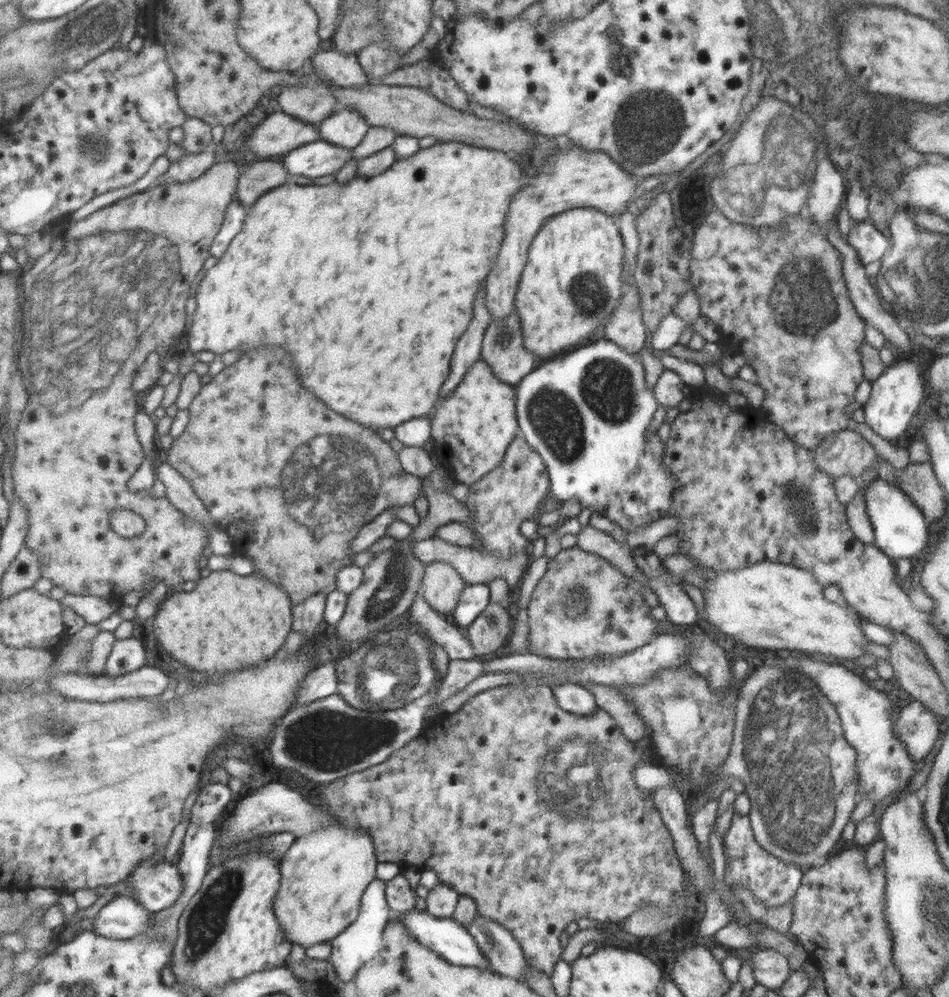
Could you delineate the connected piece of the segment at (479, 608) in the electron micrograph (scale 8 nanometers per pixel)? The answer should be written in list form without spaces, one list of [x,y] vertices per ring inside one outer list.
[[[486,583],[469,585],[462,590],[452,621],[462,627],[470,627],[485,612],[489,606],[491,590]]]

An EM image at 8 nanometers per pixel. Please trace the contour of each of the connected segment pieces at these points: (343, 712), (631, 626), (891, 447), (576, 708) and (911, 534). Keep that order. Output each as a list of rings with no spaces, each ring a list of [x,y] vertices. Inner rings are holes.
[[[437,685],[425,696],[395,710],[361,710],[351,706],[339,692],[291,709],[273,731],[270,744],[272,762],[279,768],[299,772],[313,782],[325,784],[381,765],[389,761],[395,751],[422,736],[429,727],[425,718],[436,702],[438,691]]]
[[[577,544],[573,547],[563,549],[558,556],[550,560],[550,567],[547,573],[538,582],[536,589],[533,591],[529,606],[527,606],[527,616],[529,616],[529,634],[527,636],[527,651],[550,659],[582,659],[591,660],[599,655],[611,656],[611,658],[623,656],[625,653],[631,652],[641,646],[649,644],[653,641],[653,636],[657,634],[657,626],[651,618],[647,618],[647,606],[643,604],[641,596],[639,596],[639,584],[633,582],[635,578],[629,578],[615,564],[607,561],[607,558],[602,558],[594,553],[588,553]]]
[[[856,422],[851,426],[851,430],[867,440],[875,450],[876,455],[890,463],[892,468],[905,469],[909,465],[908,450],[884,440],[871,430],[868,424]]]
[[[565,683],[554,687],[555,696],[563,710],[573,714],[590,715],[599,708],[595,696],[577,683]]]
[[[875,478],[864,489],[860,488],[860,493],[866,500],[866,514],[873,523],[874,542],[883,554],[890,555],[891,558],[913,558],[927,546],[927,526],[921,516],[921,512],[903,496],[897,488],[889,485],[887,481]]]

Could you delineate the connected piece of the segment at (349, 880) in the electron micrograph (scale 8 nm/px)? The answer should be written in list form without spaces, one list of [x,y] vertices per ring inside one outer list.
[[[331,825],[295,838],[291,848],[285,852],[281,864],[281,888],[273,904],[288,941],[311,948],[319,942],[332,942],[357,920],[362,909],[362,900],[367,887],[378,878],[377,846],[367,829]]]

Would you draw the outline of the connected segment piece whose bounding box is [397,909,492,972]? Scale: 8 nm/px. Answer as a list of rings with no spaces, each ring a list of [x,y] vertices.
[[[408,910],[404,914],[397,914],[403,918],[404,925],[409,929],[412,937],[415,937],[425,946],[432,948],[438,952],[444,959],[457,966],[476,966],[477,969],[483,971],[491,971],[492,964],[490,960],[483,954],[479,948],[478,942],[473,934],[468,930],[468,927],[458,923],[455,919],[440,919],[435,915],[429,914],[427,910]]]

